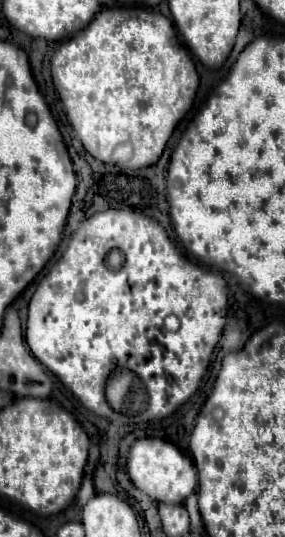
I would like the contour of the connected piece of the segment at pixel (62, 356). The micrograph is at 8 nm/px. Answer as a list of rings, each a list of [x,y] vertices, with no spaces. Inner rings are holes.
[[[104,210],[104,212],[96,212],[94,216],[86,218],[80,228],[72,234],[70,238],[70,244],[66,248],[66,254],[62,254],[62,258],[54,264],[54,268],[48,272],[48,276],[44,276],[30,300],[30,306],[28,306],[28,326],[26,326],[26,342],[32,350],[32,354],[52,372],[60,378],[60,382],[90,410],[90,412],[96,412],[96,416],[104,416],[104,418],[112,418],[114,414],[110,414],[110,404],[106,402],[106,396],[104,396],[104,388],[106,388],[106,380],[110,376],[112,370],[116,368],[128,368],[132,372],[136,372],[142,382],[148,382],[146,388],[148,388],[148,414],[146,414],[146,420],[158,420],[158,418],[166,418],[170,416],[178,406],[182,406],[200,386],[200,380],[210,364],[210,356],[220,340],[220,334],[222,334],[222,328],[226,324],[226,304],[228,304],[228,296],[226,296],[226,282],[224,278],[220,276],[220,272],[214,272],[206,266],[200,266],[200,264],[192,264],[186,256],[182,256],[176,246],[170,242],[166,230],[154,220],[154,218],[148,218],[140,212],[132,212],[132,210]],[[112,248],[118,248],[126,254],[126,262],[120,270],[110,270],[106,268],[104,264],[104,258],[106,254],[112,250]],[[174,314],[178,320],[180,320],[180,328],[176,332],[170,332],[164,328],[164,318]]]

